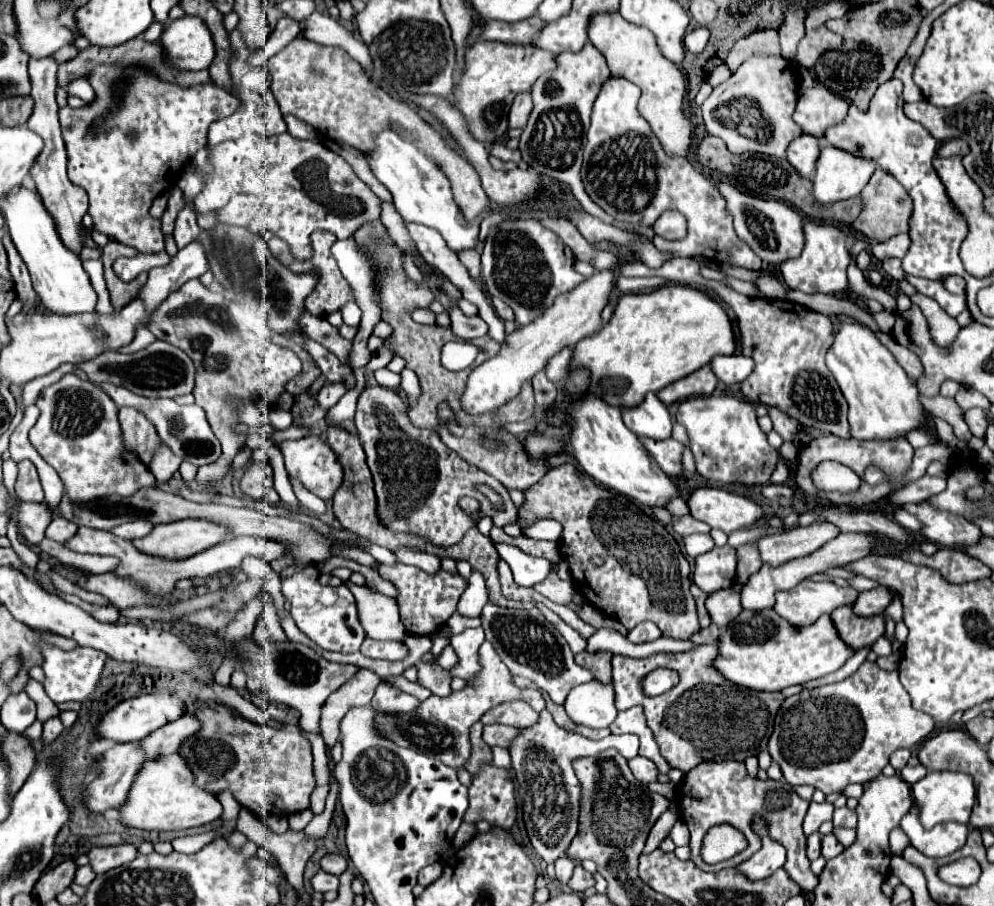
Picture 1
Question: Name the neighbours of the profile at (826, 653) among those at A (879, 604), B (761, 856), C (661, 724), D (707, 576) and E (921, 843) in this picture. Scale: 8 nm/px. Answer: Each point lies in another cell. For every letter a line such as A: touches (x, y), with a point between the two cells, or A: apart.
A: apart
B: apart
C: touches (732, 681)
D: apart
E: apart

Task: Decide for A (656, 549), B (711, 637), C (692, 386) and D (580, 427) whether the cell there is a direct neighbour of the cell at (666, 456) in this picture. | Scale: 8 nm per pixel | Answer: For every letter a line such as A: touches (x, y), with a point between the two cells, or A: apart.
A: apart
B: apart
C: apart
D: touches (654, 459)

